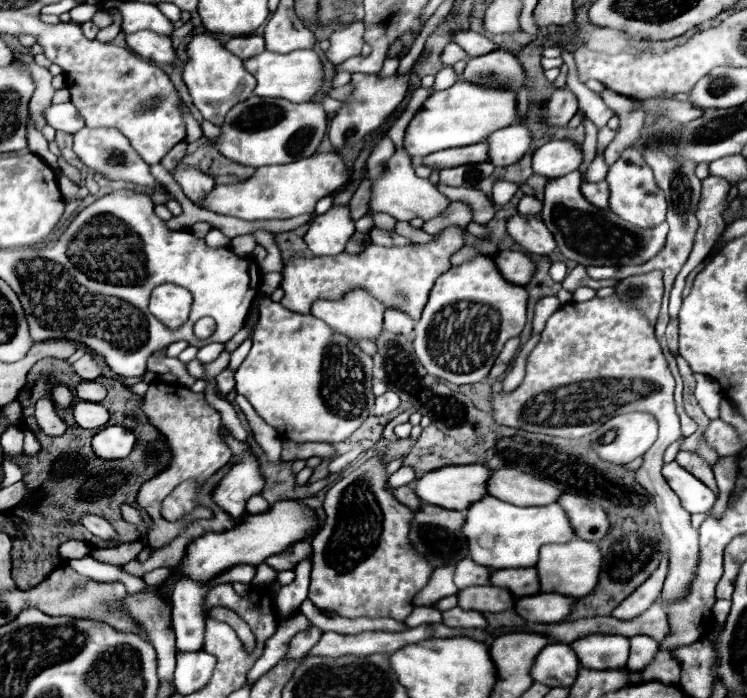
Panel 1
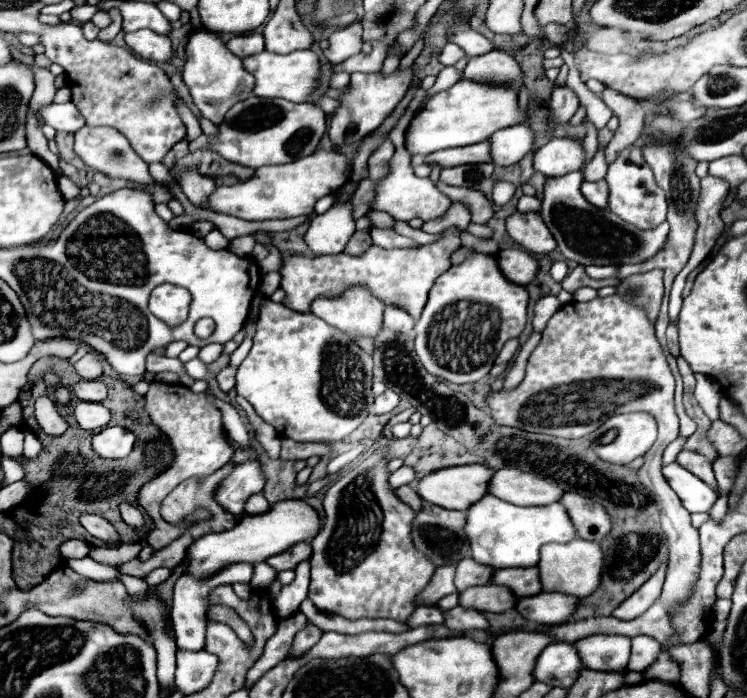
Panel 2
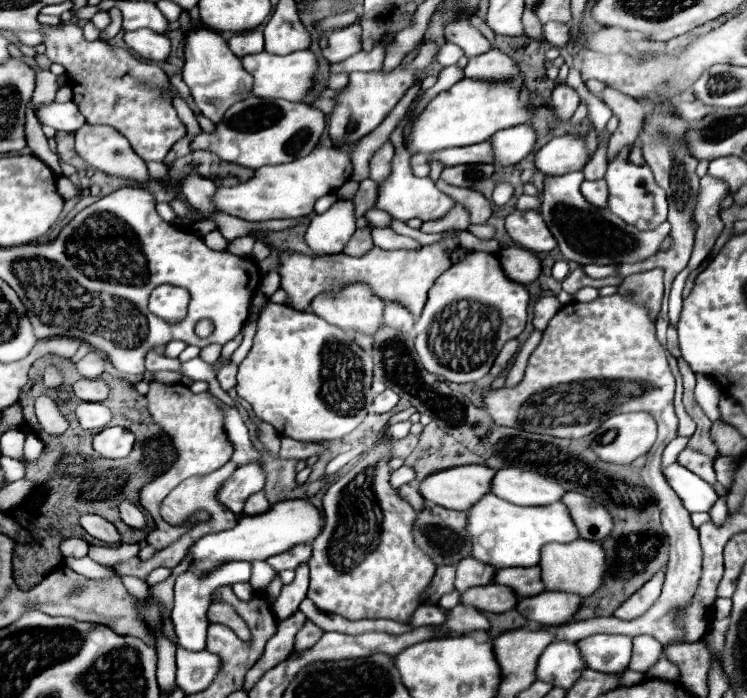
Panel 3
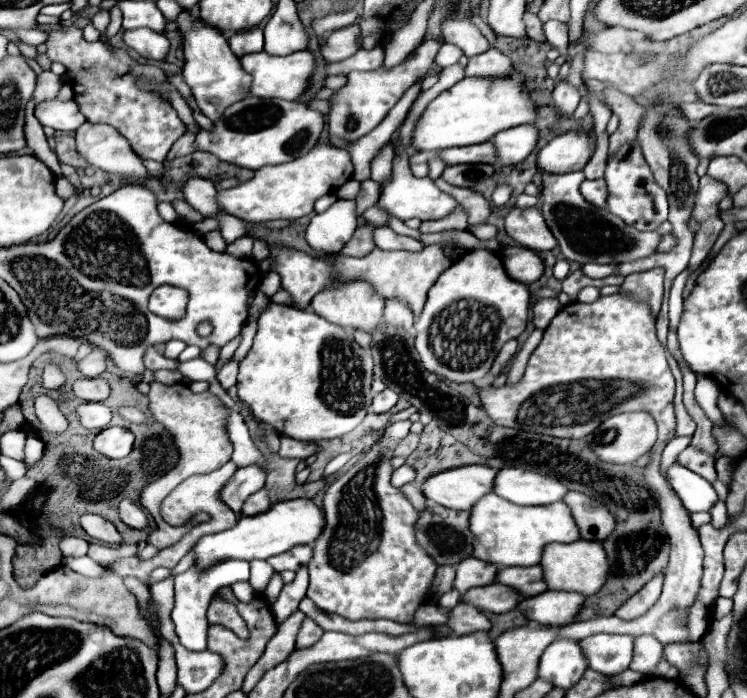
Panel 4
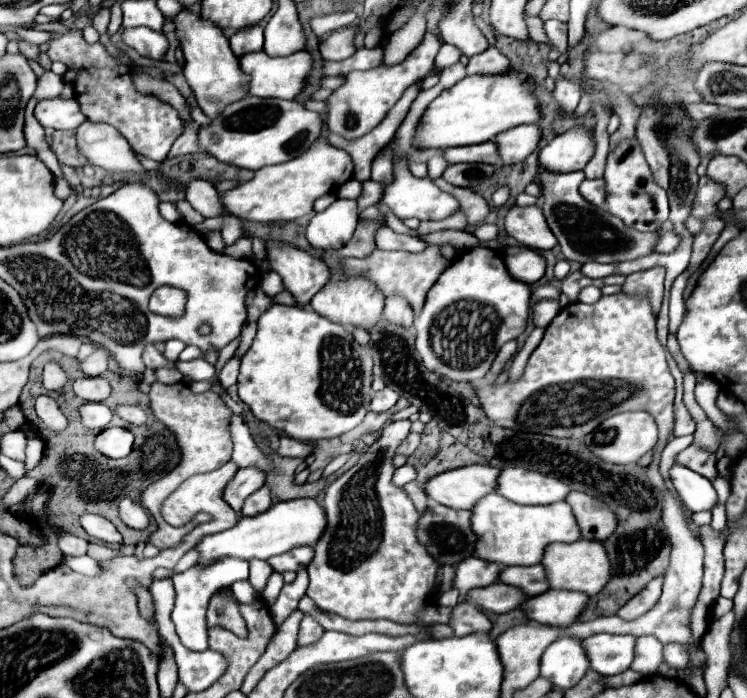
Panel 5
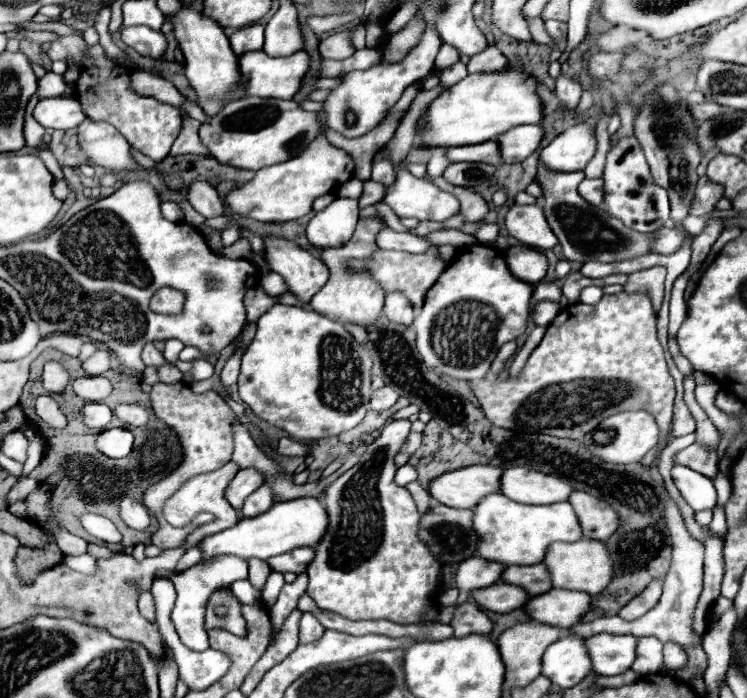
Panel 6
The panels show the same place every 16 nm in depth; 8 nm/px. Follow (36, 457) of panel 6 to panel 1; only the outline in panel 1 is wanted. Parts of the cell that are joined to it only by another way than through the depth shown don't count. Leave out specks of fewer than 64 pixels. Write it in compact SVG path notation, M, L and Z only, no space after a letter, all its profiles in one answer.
M24 430L26 434L26 442L24 442L24 454L26 456L36 456L40 452L40 442L36 440L36 436L30 430Z

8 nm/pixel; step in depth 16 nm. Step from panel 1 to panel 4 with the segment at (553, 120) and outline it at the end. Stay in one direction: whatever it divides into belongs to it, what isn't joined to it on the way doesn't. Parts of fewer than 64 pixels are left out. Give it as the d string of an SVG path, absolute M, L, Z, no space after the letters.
M558 80L556 82L556 88L552 92L554 100L556 100L556 106L558 106L558 114L568 118L574 114L578 102L580 102L580 92L576 86L572 86L568 80Z

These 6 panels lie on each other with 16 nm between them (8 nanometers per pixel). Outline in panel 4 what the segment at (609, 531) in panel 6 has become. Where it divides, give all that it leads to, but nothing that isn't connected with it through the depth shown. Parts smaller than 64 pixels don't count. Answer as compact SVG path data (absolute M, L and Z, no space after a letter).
M568 492L564 502L572 508L572 514L580 528L582 538L602 542L612 534L616 520L602 502L590 498L582 492Z

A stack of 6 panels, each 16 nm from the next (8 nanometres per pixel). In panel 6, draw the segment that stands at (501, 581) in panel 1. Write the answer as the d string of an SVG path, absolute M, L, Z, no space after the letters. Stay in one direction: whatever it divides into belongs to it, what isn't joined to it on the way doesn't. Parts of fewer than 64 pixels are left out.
M542 562L534 566L508 566L502 574L502 580L508 584L522 586L530 596L544 594L552 588L548 568Z

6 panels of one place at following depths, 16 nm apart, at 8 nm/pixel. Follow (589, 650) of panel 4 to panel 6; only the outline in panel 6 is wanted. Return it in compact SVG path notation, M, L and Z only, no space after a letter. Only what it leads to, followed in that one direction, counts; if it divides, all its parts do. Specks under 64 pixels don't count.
M596 634L586 640L594 670L602 676L616 676L630 670L636 658L636 636Z

